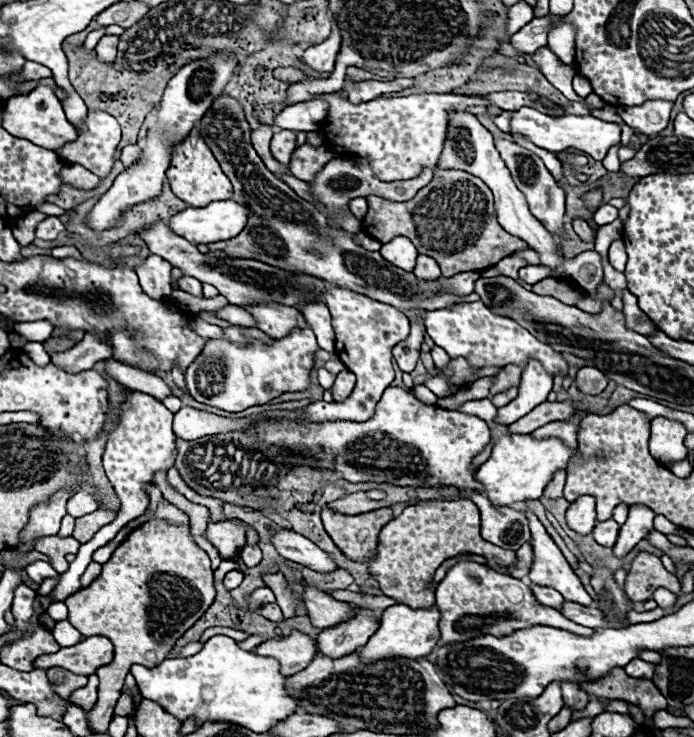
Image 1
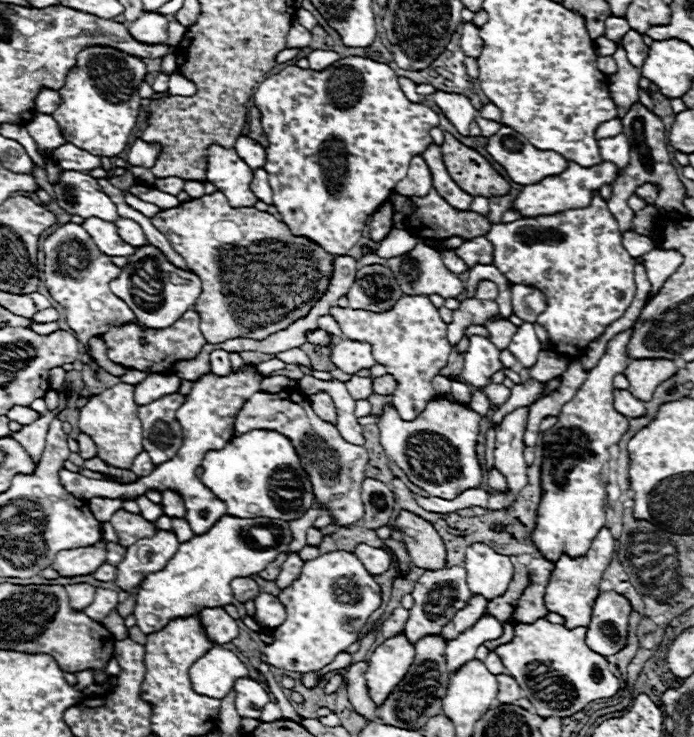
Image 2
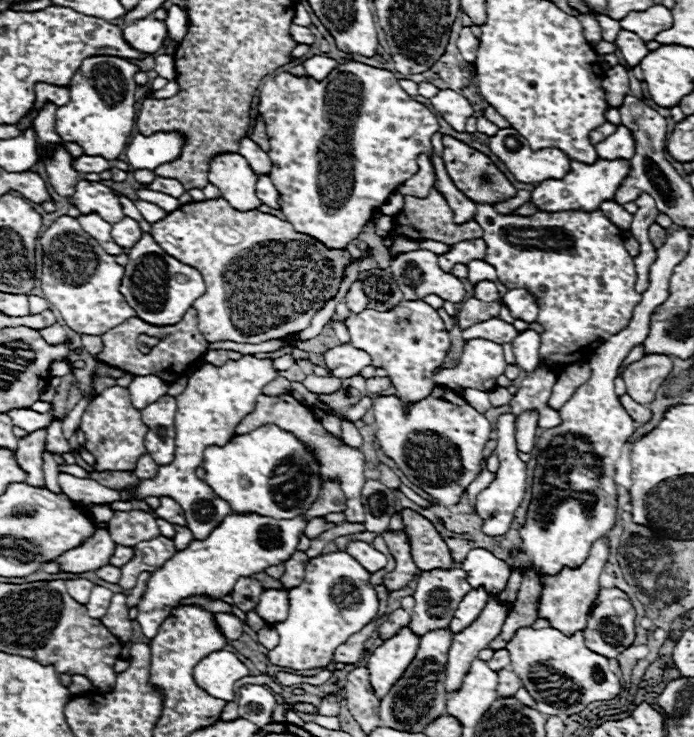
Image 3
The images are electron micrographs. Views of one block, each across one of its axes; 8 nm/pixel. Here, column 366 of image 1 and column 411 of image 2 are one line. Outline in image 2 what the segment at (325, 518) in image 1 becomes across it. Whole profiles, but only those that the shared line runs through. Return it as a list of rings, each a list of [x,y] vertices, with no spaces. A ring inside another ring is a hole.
[[[402,510],[394,520],[394,526],[402,532],[402,542],[408,548],[414,566],[424,570],[446,568],[446,546],[428,520]]]

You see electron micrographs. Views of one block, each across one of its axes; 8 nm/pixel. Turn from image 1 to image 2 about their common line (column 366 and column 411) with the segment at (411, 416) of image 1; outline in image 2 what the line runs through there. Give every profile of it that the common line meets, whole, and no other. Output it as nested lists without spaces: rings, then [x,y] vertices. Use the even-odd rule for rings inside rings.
[[[438,396],[414,420],[402,420],[392,404],[384,406],[376,426],[380,428],[384,454],[406,472],[412,484],[426,490],[428,496],[454,500],[482,480],[482,466],[476,454],[480,422],[482,416],[478,412]]]

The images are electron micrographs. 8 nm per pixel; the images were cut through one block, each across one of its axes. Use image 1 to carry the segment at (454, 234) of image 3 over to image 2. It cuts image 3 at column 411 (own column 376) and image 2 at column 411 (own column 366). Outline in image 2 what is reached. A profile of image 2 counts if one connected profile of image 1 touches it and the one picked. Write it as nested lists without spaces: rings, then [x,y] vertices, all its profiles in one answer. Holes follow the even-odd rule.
[[[434,188],[424,198],[410,198],[416,208],[406,218],[406,228],[416,238],[446,240],[462,236],[464,240],[484,236],[488,232],[488,220],[476,212],[458,212],[452,208]]]

